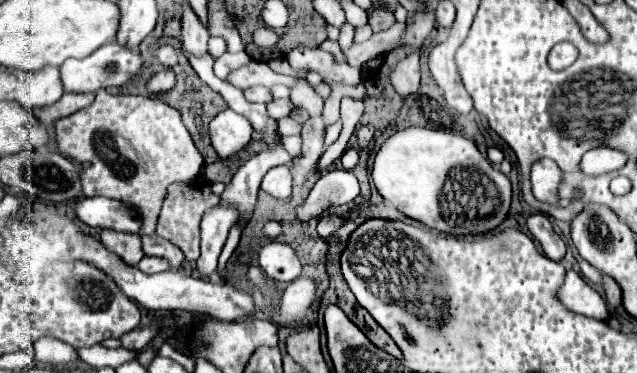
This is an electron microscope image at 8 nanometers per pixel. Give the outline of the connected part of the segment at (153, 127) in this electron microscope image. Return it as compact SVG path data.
M97 92L95 102L63 120L55 122L55 134L59 150L81 164L83 194L85 196L107 196L113 200L127 202L137 208L143 220L143 232L153 234L159 218L161 204L167 196L167 186L177 180L191 180L199 174L203 166L203 156L199 154L193 138L181 122L181 114L169 104L147 98L147 96L115 96L109 92Z

